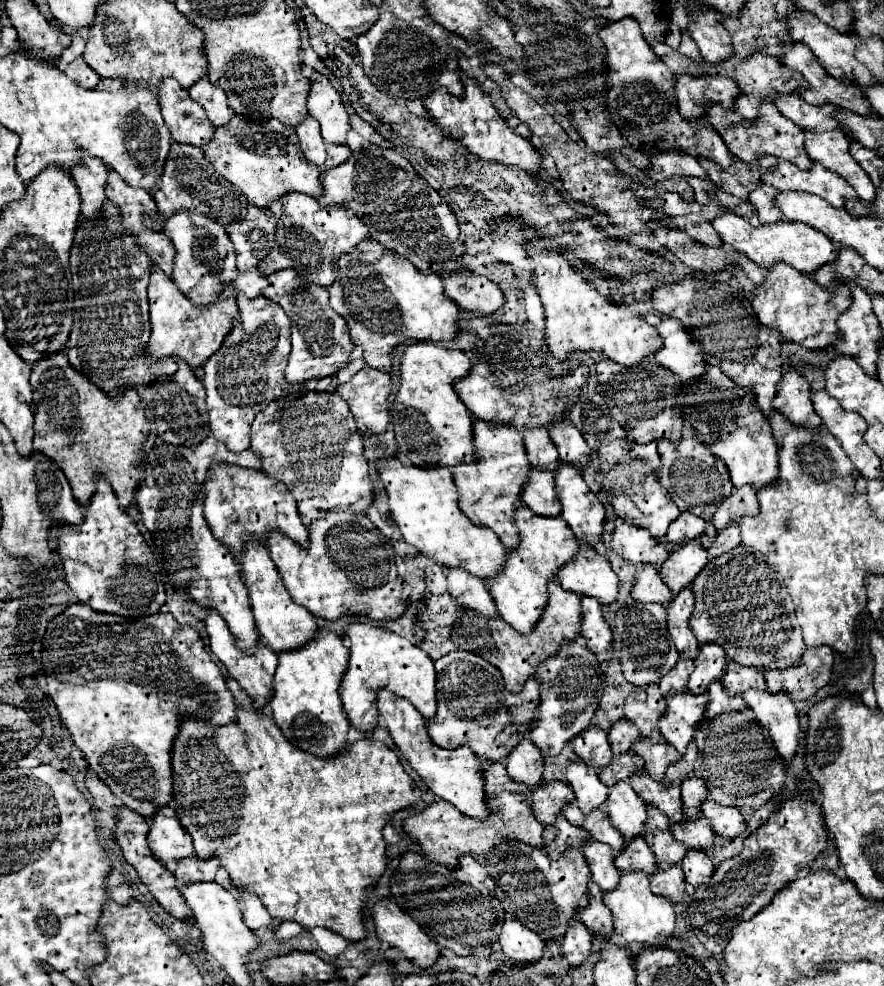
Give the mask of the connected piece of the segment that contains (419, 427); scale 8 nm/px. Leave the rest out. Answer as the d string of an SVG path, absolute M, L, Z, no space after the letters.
M414 342L408 344L402 352L400 360L400 388L394 396L394 404L402 406L390 406L392 424L398 448L406 454L408 464L418 466L454 466L460 462L472 462L474 460L474 448L472 448L472 414L464 406L464 402L458 398L458 394L452 388L452 382L460 376L468 374L468 368L472 366L472 360L462 350L446 350L436 346L434 342Z

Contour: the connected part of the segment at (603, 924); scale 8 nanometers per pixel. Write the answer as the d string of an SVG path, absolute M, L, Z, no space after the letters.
M592 882L588 890L588 906L578 908L576 916L584 922L592 932L602 932L604 936L612 934L612 914L602 902L602 890Z

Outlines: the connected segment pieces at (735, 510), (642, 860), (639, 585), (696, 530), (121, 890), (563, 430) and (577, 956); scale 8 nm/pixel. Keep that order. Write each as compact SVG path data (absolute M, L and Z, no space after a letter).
M750 486L734 488L728 498L724 498L712 518L712 524L716 530L724 530L728 522L740 520L742 516L750 516L758 512L758 500L756 492Z
M636 836L636 840L628 840L626 846L616 854L614 864L618 870L626 870L626 872L644 870L646 874L652 874L658 870L656 858L642 836Z
M650 564L636 568L636 576L634 576L634 582L632 582L630 596L638 602L656 602L656 604L662 604L662 606L666 606L672 600L672 592L660 580L658 570Z
M684 510L670 526L666 532L668 542L672 544L686 544L692 538L698 538L700 534L708 534L708 536L716 536L716 530L712 528L712 524L696 514L692 514L690 510Z
M112 870L108 874L108 880L106 880L106 892L110 894L110 898L118 904L128 904L132 900L132 890L128 886L128 882L124 880L124 876L116 870Z
M556 418L546 428L548 428L550 438L552 438L556 450L560 452L562 460L566 460L570 464L576 464L576 466L588 464L592 448L588 448L586 440L582 438L582 434L576 426L572 426L564 418Z
M572 920L572 924L568 924L568 932L562 938L564 958L568 960L570 966L580 966L590 952L592 952L592 934L588 932L588 928L584 928L584 924Z

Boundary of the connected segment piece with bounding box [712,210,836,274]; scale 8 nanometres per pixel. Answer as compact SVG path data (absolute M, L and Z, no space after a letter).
M726 210L722 216L712 220L712 228L720 234L722 242L726 242L734 250L746 254L752 262L756 262L762 268L770 268L774 262L782 260L804 274L810 274L820 264L834 262L834 258L836 258L834 242L828 236L824 236L822 232L816 232L816 228L812 228L808 224L800 224L800 222L780 220L776 224L760 224L754 228L742 216L734 214L732 210Z

